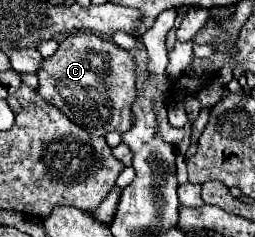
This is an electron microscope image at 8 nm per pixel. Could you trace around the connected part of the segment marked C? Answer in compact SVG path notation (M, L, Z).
M75 32L59 42L51 58L41 62L37 92L89 134L105 136L111 130L127 132L133 124L131 108L137 100L135 68L133 54L119 48L115 42L103 40L91 32Z

